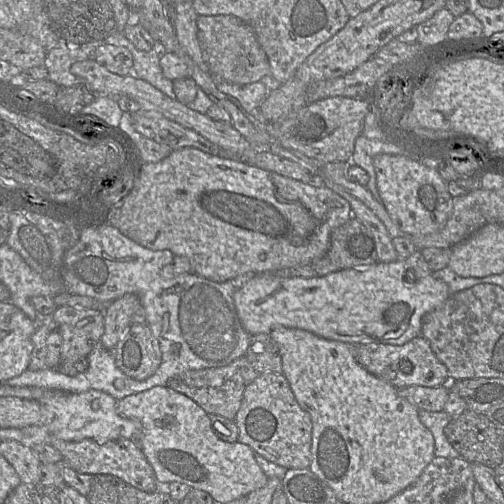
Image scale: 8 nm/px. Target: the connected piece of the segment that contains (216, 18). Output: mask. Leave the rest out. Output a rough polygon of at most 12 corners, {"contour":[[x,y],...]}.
{"contour":[[198,15],[210,73],[237,85],[270,74],[252,27]]}

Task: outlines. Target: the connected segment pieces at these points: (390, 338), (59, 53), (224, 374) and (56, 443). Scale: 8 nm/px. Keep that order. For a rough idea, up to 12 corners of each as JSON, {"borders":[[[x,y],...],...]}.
{"borders":[[[404,260],[260,273],[233,294],[251,336],[278,326],[403,345],[450,296]],[[105,39],[55,48],[44,61],[48,79],[59,87],[84,85],[73,75],[71,66],[94,59]],[[246,357],[189,370],[167,387],[233,420],[259,375]],[[54,440],[78,473],[111,474],[146,492],[160,487],[135,440]]]}

